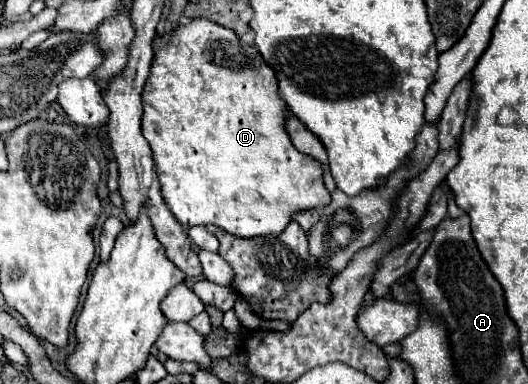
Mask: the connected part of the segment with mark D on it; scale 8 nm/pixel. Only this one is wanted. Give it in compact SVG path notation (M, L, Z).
M191 19L187 25L175 27L171 33L155 35L153 41L153 63L151 63L151 75L143 89L143 117L141 117L141 131L147 143L153 151L153 161L157 169L157 181L161 187L161 197L169 211L175 215L175 219L181 225L193 227L193 225L215 225L223 231L237 235L237 237L259 237L259 235L277 235L281 233L289 221L291 215L303 209L321 209L325 203L329 203L329 191L323 185L323 169L321 163L315 159L309 159L307 155L301 155L293 143L289 143L289 135L285 135L285 115L287 105L277 95L277 77L273 75L273 69L265 65L259 51L253 45L245 45L231 29L221 27L217 23L211 23L209 19Z

